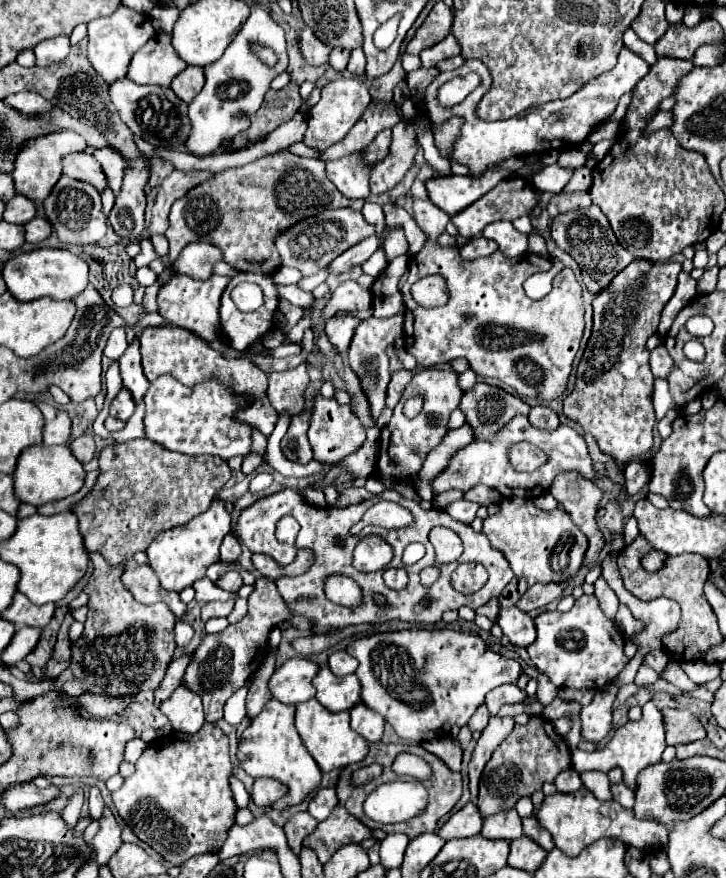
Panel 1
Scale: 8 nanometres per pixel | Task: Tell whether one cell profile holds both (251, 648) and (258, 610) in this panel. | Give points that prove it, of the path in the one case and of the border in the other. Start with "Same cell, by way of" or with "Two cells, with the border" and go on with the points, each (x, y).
Same cell, by way of (261, 630)

